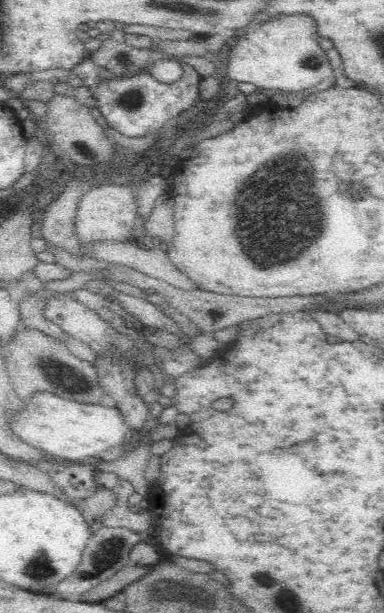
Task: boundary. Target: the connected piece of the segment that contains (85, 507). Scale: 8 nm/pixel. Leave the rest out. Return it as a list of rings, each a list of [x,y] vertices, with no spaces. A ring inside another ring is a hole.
[[[101,488],[99,492],[90,497],[79,498],[79,500],[69,500],[69,503],[73,507],[77,507],[87,525],[93,534],[96,530],[99,530],[102,526],[102,516],[105,512],[111,510],[115,506],[115,495],[111,489]]]

